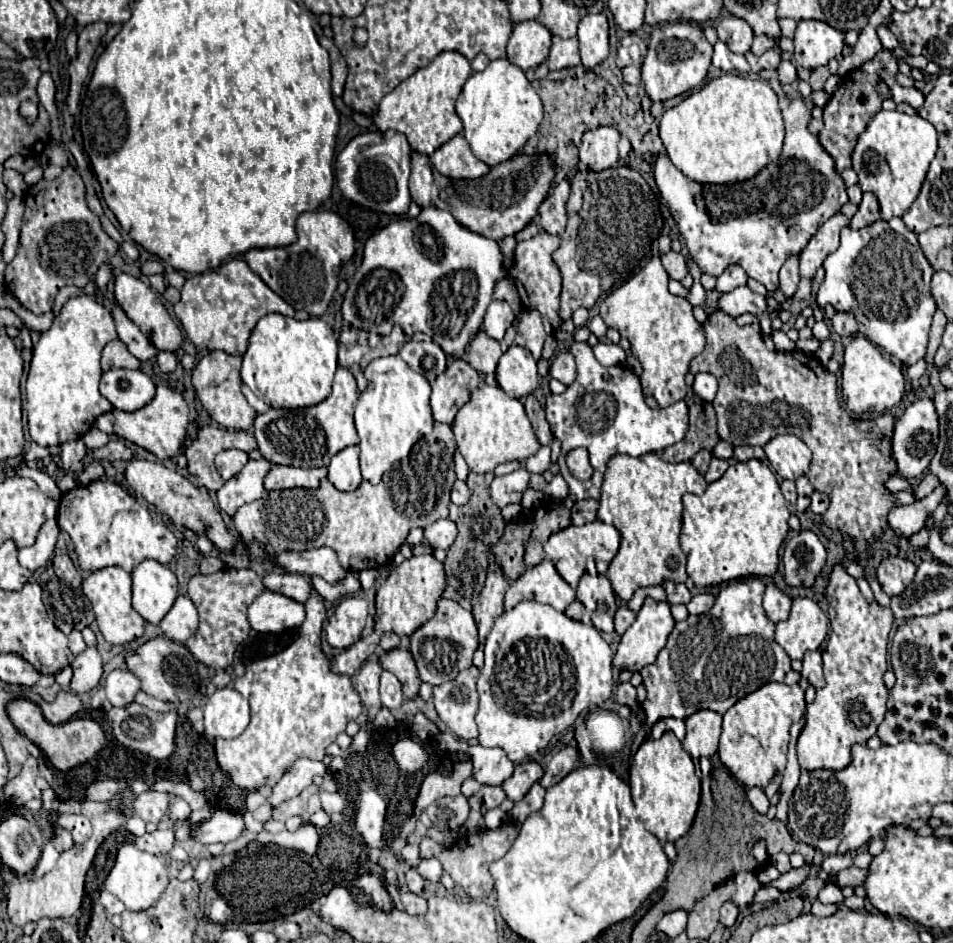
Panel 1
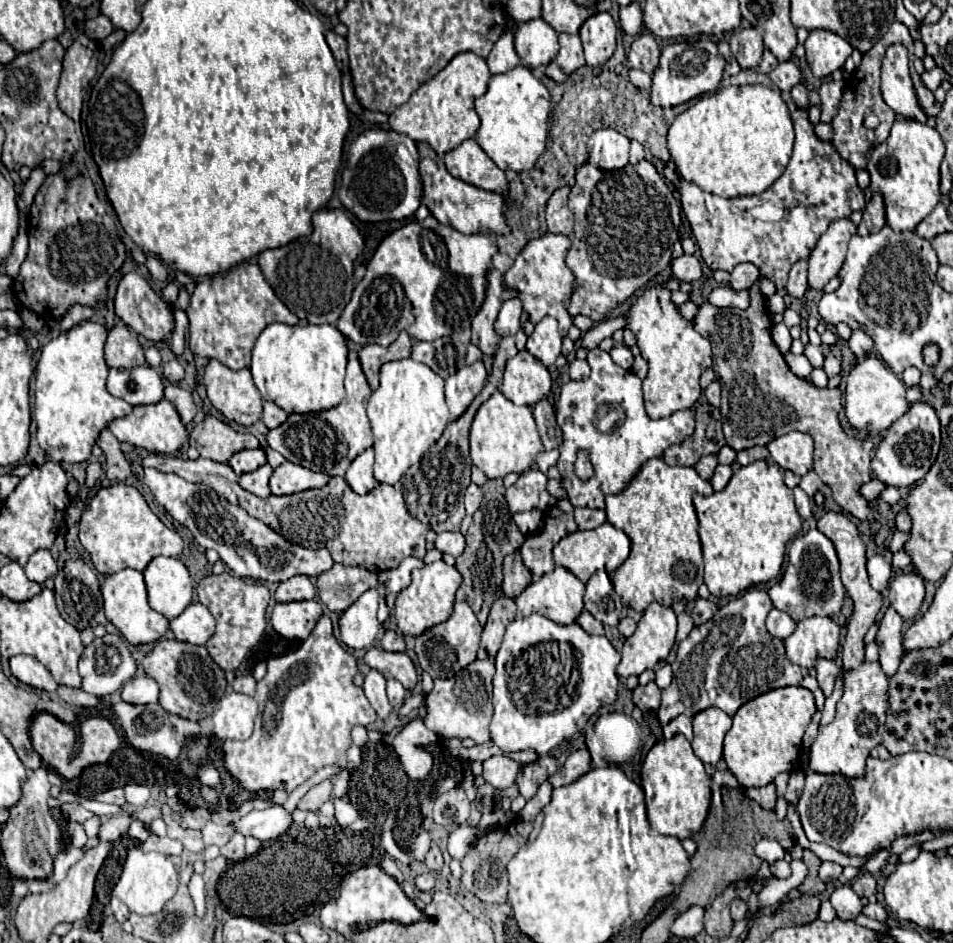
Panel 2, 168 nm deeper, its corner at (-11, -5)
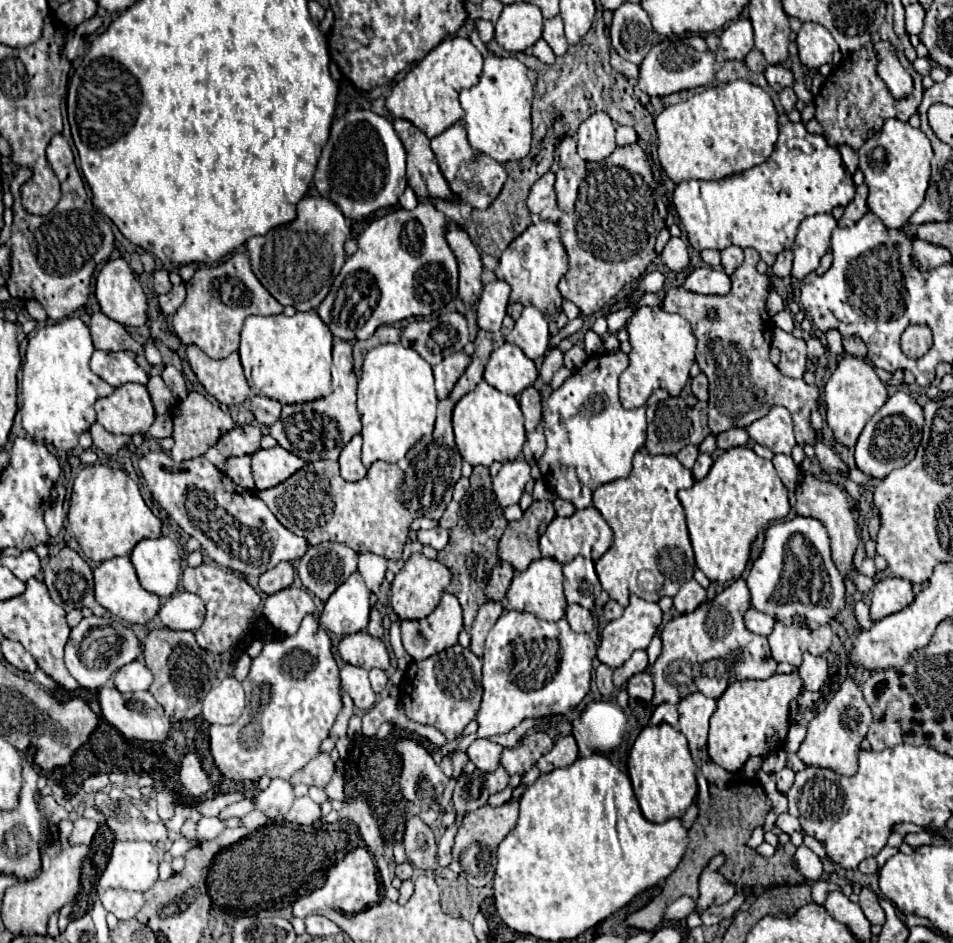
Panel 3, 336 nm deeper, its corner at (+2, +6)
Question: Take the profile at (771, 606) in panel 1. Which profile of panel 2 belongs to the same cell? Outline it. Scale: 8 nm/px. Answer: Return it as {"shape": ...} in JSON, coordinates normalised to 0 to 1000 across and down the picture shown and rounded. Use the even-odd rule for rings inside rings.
{"shape":[[[809,646],[807,654],[805,654],[805,669],[811,673],[811,676],[817,676],[817,678],[824,678],[828,676],[832,669],[834,669],[836,661],[832,659],[832,654],[820,646]]]}

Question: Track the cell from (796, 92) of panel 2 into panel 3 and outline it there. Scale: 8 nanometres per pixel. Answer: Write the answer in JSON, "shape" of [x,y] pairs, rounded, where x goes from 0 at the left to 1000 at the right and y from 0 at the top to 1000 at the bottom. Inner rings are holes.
{"shape":[[[823,93],[818,98],[818,108],[821,108],[821,112],[823,112],[825,119],[833,117],[833,112],[835,112],[835,100],[833,100],[833,95],[831,93]]]}

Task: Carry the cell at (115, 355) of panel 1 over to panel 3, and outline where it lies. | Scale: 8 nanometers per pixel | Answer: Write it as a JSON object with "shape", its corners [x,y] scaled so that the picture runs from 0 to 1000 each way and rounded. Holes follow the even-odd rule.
{"shape":[[[107,331],[97,333],[94,341],[94,354],[99,369],[111,371],[111,373],[124,373],[124,371],[139,371],[141,375],[149,373],[149,365],[143,363],[128,344],[115,339]]]}

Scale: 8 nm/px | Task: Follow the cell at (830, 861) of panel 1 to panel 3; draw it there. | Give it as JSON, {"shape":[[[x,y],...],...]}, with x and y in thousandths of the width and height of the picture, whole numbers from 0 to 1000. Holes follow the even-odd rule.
{"shape":[[[844,895],[835,899],[831,916],[835,916],[835,923],[846,933],[852,933],[852,935],[856,935],[860,931],[860,927],[863,927],[863,914],[860,914],[860,910],[850,899],[846,899]]]}

